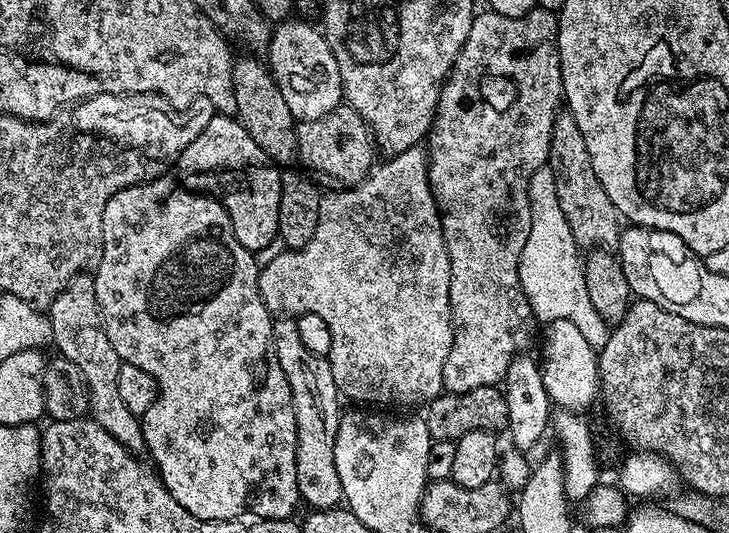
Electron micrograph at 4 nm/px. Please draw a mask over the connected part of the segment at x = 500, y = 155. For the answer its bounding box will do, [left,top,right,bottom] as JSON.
[426,6,564,392]

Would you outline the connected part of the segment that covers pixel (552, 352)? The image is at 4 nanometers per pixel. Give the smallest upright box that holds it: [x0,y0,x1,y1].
[539,320,600,414]

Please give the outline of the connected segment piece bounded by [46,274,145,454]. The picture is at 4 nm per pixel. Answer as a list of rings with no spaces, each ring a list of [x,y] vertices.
[[[88,274],[74,277],[64,287],[62,294],[58,294],[58,298],[54,298],[54,302],[46,309],[46,315],[52,327],[51,343],[56,344],[57,350],[60,351],[57,353],[63,359],[69,360],[74,366],[78,366],[78,370],[84,379],[84,385],[88,391],[88,411],[91,419],[95,420],[98,426],[102,426],[102,430],[106,430],[106,434],[110,434],[115,440],[122,442],[122,446],[126,446],[129,452],[133,454],[143,453],[145,447],[144,431],[140,425],[141,417],[130,414],[130,410],[126,410],[121,396],[118,395],[118,370],[122,361],[119,354],[114,350],[114,346],[110,346],[110,338],[106,338],[106,330],[100,317],[98,298],[94,294],[93,277]]]

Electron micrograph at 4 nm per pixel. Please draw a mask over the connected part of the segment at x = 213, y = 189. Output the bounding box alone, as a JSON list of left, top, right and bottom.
[174,114,282,254]

